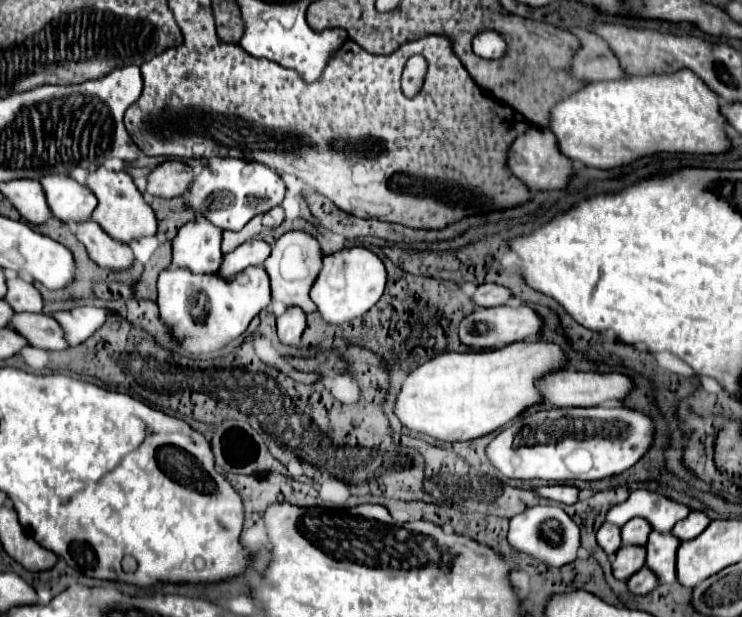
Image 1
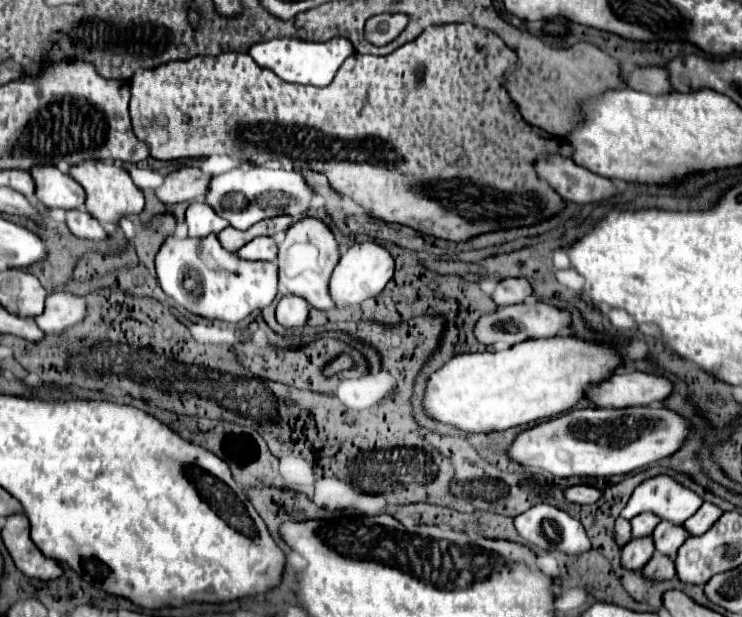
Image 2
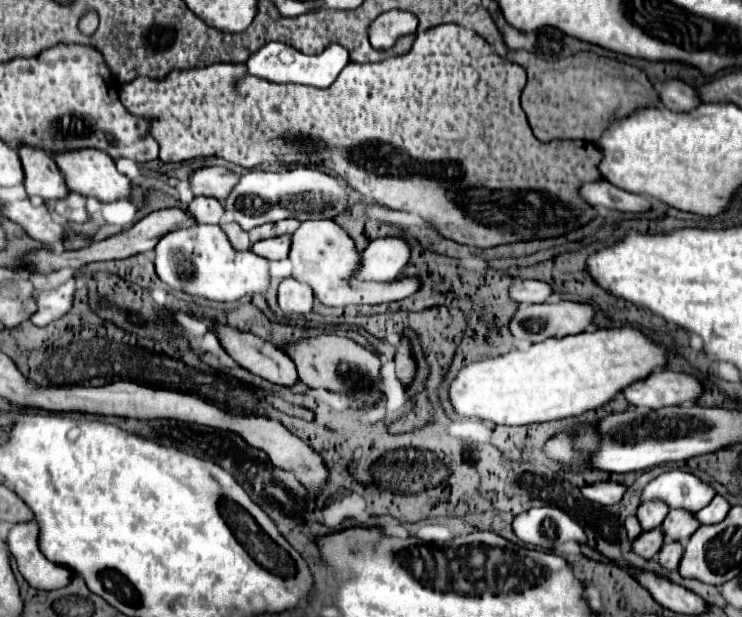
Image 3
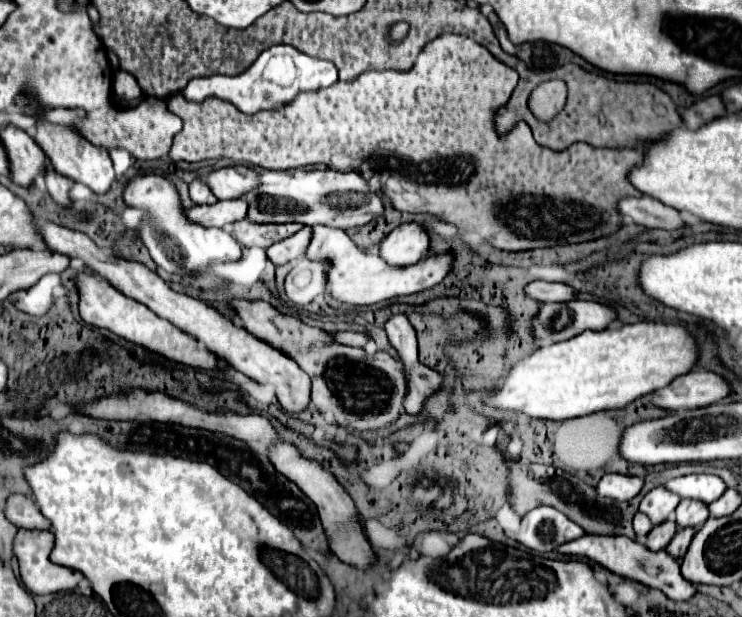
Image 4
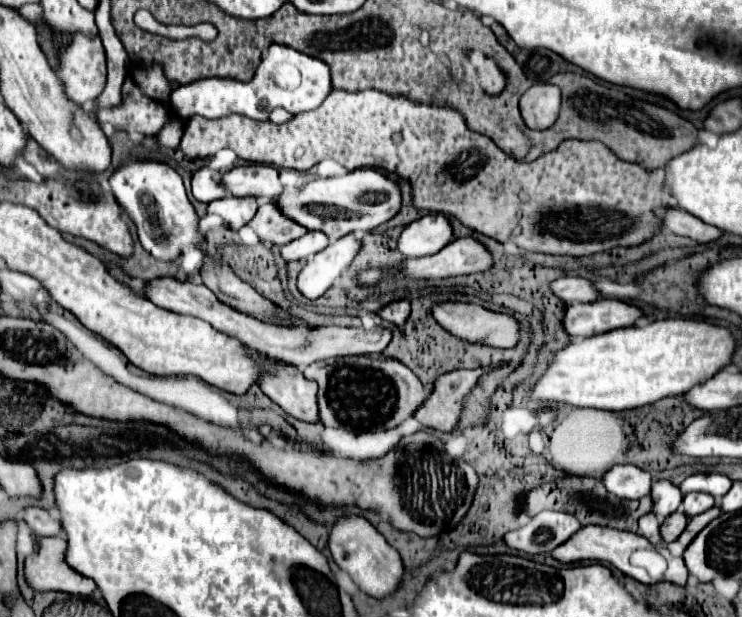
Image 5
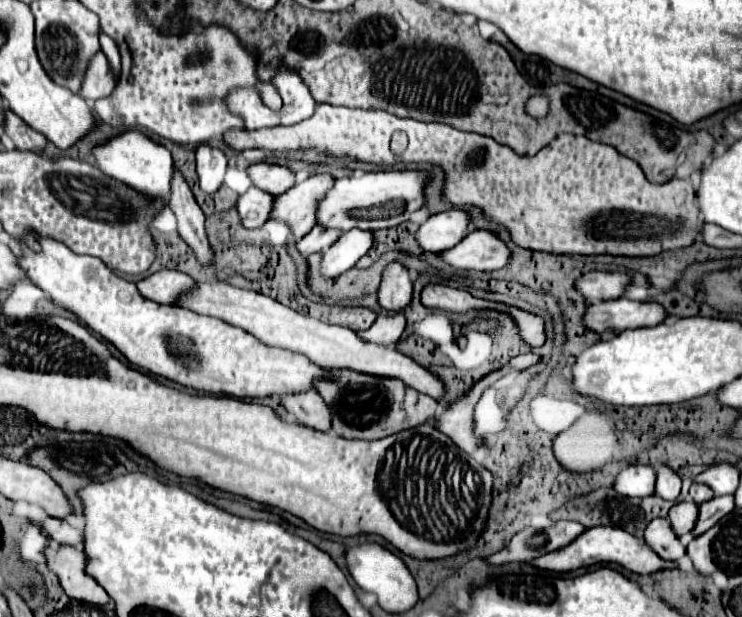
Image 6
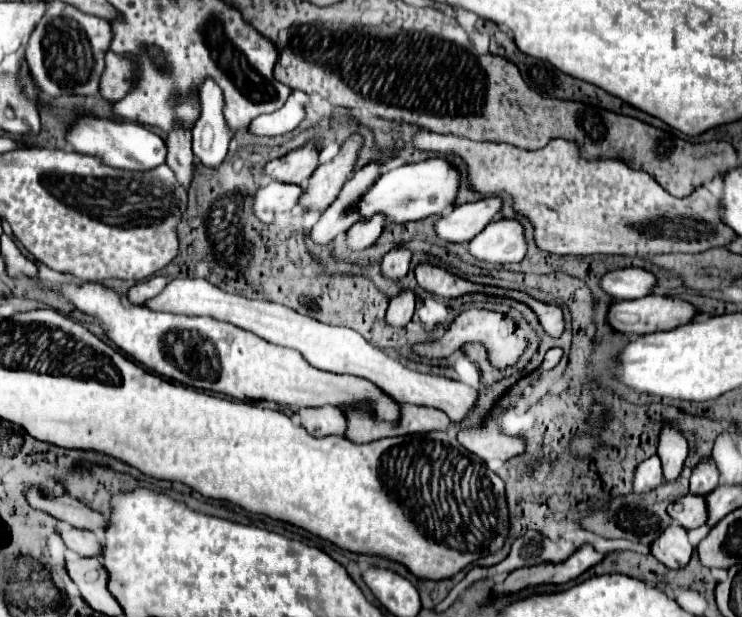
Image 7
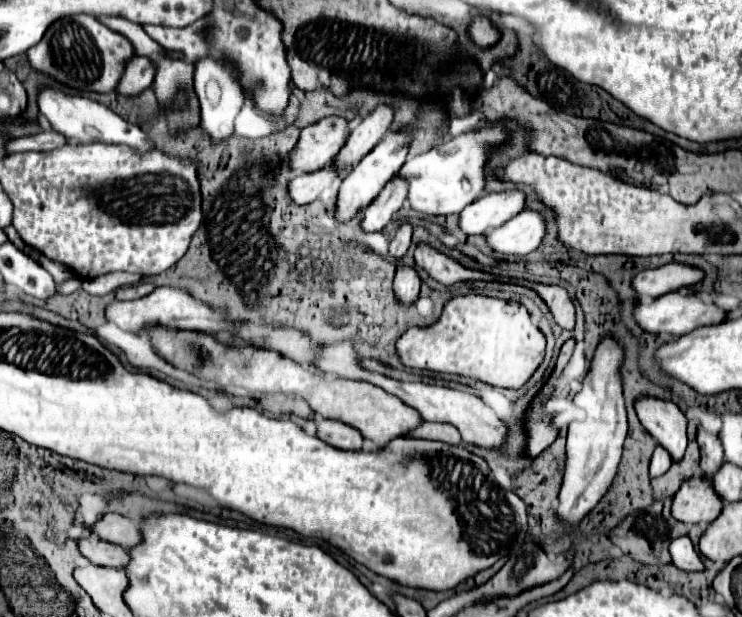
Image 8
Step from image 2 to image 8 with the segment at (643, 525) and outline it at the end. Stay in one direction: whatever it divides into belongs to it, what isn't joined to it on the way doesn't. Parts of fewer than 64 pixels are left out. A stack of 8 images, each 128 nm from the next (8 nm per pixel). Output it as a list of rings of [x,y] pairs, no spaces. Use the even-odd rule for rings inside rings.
[[[642,396],[634,402],[638,420],[642,426],[658,440],[660,446],[666,446],[672,460],[680,460],[686,450],[686,416],[670,400]]]

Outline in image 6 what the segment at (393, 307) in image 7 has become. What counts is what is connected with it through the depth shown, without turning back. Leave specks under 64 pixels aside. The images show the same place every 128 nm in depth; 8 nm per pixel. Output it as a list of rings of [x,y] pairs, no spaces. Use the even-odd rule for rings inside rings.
[[[396,312],[390,316],[378,316],[372,328],[358,332],[358,336],[366,342],[378,342],[382,346],[390,346],[400,340],[404,328],[406,328],[406,318],[402,312]]]

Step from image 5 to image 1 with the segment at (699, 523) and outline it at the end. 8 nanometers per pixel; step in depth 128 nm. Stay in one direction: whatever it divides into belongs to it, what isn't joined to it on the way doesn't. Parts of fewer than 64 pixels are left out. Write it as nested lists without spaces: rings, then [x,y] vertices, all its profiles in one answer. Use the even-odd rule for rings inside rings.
[[[642,566],[642,568],[628,580],[628,588],[630,588],[634,594],[648,594],[648,592],[652,592],[656,586],[658,586],[658,576],[656,576],[648,566]]]

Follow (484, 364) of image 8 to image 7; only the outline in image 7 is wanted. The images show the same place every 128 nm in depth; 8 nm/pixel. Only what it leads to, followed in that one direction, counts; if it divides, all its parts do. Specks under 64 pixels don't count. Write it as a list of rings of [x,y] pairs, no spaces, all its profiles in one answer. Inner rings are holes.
[[[468,308],[464,312],[460,312],[450,328],[446,330],[446,334],[440,338],[440,340],[434,340],[434,342],[420,342],[420,344],[414,344],[414,352],[418,356],[424,356],[424,358],[448,358],[452,356],[458,348],[462,348],[464,344],[472,344],[472,342],[480,342],[484,348],[486,348],[486,354],[488,354],[488,362],[492,368],[496,370],[504,370],[508,366],[498,366],[498,342],[500,342],[500,348],[504,352],[504,356],[514,364],[520,360],[520,356],[526,352],[528,348],[528,340],[524,336],[518,336],[516,334],[516,322],[512,316],[506,316],[502,312],[496,312],[496,310],[484,310],[484,308]]]

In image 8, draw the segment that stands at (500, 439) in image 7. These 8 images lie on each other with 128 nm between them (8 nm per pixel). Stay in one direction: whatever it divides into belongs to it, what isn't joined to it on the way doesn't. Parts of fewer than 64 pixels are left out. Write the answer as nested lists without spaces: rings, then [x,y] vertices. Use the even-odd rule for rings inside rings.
[[[544,398],[537,399],[536,408],[529,411],[528,422],[525,426],[528,438],[528,456],[536,458],[540,452],[544,452],[556,438],[560,428],[545,419],[546,411],[543,407]]]

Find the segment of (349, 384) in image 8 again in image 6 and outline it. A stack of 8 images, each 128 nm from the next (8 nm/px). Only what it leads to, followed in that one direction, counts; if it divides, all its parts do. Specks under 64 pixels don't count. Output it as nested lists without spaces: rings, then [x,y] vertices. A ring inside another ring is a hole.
[[[42,238],[42,252],[30,252],[22,240],[20,244],[24,248],[24,258],[18,262],[34,284],[54,302],[70,308],[100,338],[114,344],[136,368],[198,392],[234,398],[286,396],[282,404],[300,424],[320,432],[330,430],[330,408],[322,396],[312,390],[314,380],[330,378],[330,374],[312,364],[304,354],[266,346],[246,330],[224,320],[146,300],[132,282],[116,276],[100,258],[80,256],[58,240]]]

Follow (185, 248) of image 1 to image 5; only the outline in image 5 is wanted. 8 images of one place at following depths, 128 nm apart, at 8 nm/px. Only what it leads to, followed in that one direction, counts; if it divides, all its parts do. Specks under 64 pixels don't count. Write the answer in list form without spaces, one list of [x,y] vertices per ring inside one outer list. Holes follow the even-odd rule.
[[[202,166],[194,174],[192,194],[200,202],[212,202],[212,200],[218,200],[222,196],[228,196],[228,192],[224,188],[224,182],[222,182],[222,174],[218,170],[208,168],[208,166]]]

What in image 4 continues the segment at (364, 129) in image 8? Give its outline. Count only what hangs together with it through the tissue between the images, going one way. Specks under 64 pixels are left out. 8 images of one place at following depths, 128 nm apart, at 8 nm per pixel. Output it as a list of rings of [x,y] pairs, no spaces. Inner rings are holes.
[[[244,218],[242,222],[234,224],[234,234],[242,246],[268,248],[268,246],[296,234],[300,228],[302,228],[302,224],[256,224],[256,222],[248,222]]]

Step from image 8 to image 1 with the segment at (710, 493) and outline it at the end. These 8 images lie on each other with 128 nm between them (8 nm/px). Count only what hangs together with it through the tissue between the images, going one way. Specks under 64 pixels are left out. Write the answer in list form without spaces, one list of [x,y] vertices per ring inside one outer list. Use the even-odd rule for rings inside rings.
[[[622,546],[616,552],[616,558],[612,562],[614,576],[618,580],[628,580],[632,574],[636,574],[646,562],[646,548],[644,546]]]

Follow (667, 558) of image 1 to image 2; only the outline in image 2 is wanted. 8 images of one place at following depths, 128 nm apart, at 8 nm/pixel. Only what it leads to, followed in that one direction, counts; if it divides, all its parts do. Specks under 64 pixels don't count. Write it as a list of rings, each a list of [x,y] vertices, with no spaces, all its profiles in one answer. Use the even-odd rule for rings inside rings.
[[[662,520],[652,534],[656,552],[666,554],[670,558],[676,558],[678,548],[686,542],[688,536],[690,534],[686,534],[686,528],[682,524],[674,524],[674,522],[666,522],[666,520]]]

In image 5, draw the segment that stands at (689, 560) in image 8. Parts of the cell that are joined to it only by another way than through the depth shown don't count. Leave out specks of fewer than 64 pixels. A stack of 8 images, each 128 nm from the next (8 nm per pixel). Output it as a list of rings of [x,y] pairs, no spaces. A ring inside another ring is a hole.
[[[654,514],[642,516],[638,524],[640,524],[640,530],[638,530],[638,532],[640,532],[644,538],[648,538],[654,546],[662,546],[662,544],[664,544],[664,540],[662,540],[662,536],[660,536],[660,522],[656,520]]]

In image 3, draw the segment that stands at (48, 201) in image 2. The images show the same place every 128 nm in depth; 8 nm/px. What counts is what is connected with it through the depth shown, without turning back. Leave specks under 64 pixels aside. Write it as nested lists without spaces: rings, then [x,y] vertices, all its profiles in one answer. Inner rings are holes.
[[[22,144],[18,156],[22,162],[24,188],[28,196],[40,196],[42,200],[58,200],[66,196],[68,188],[58,166],[42,148]]]

